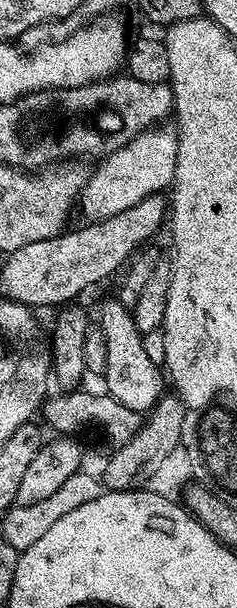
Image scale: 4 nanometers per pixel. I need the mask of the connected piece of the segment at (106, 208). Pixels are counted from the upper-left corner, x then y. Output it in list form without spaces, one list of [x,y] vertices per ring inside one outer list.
[[[156,125],[106,156],[100,162],[103,164],[88,174],[83,193],[77,200],[78,210],[83,210],[82,218],[87,221],[108,219],[117,213],[125,213],[125,209],[133,209],[133,205],[151,195],[166,192],[175,182],[178,144],[179,136],[174,126]]]

